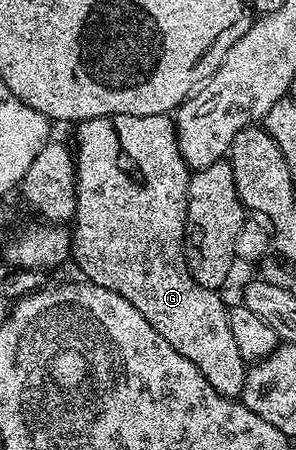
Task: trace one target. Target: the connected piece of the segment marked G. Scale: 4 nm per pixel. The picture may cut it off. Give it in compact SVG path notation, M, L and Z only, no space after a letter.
M114 114L80 122L74 130L75 217L70 227L70 257L79 265L83 273L80 275L101 288L109 288L109 292L117 292L117 296L125 296L125 300L129 300L129 304L133 304L133 308L137 308L137 312L141 312L141 316L145 316L145 320L149 320L149 324L153 324L153 328L157 328L185 360L199 369L216 392L226 398L238 399L249 366L233 340L227 319L228 307L223 306L216 291L201 288L201 284L193 280L183 255L189 167L181 156L174 121L165 114Z

